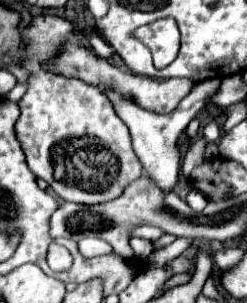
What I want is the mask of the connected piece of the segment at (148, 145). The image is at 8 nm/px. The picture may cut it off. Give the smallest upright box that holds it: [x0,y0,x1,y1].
[108,79,220,193]

